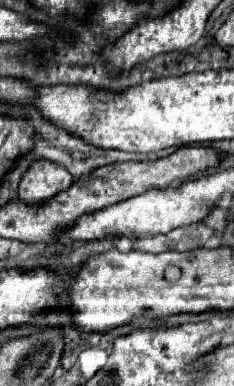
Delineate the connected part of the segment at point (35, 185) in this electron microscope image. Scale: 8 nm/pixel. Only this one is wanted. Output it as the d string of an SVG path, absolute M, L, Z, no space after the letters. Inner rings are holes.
M48 159L34 161L22 175L18 185L18 195L22 201L36 203L54 197L56 193L72 185L72 175L58 163Z

